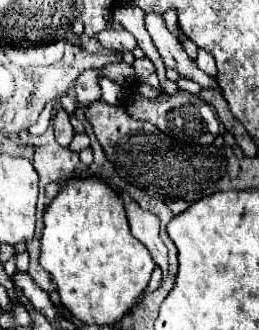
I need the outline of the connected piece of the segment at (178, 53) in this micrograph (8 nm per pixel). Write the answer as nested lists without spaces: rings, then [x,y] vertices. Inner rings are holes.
[[[164,16],[162,18],[146,18],[146,30],[150,32],[154,46],[158,48],[158,52],[160,52],[160,56],[162,56],[162,60],[168,68],[178,70],[180,76],[198,82],[202,88],[208,88],[208,86],[220,88],[216,78],[210,78],[202,70],[196,70],[194,60],[188,58],[188,54],[184,52],[180,40],[166,28]]]

